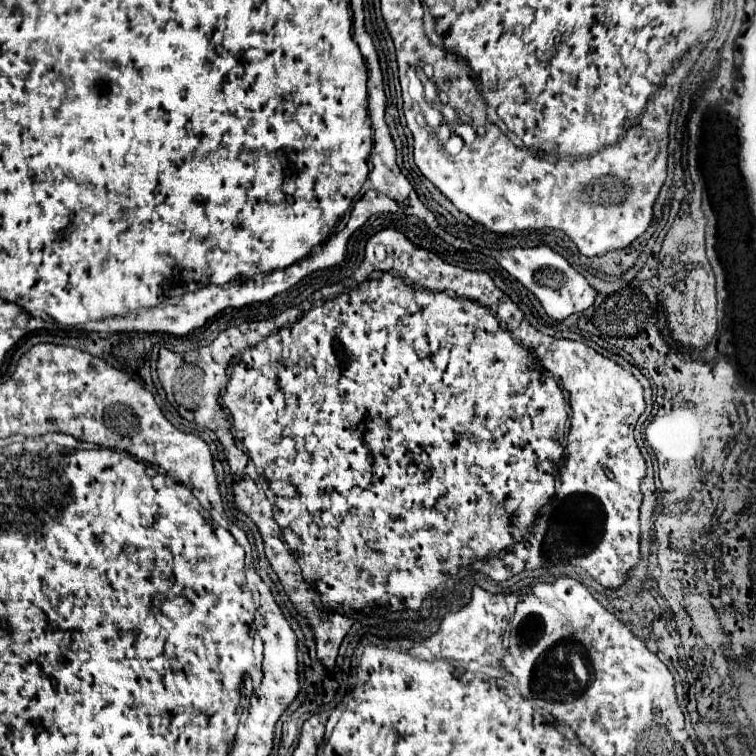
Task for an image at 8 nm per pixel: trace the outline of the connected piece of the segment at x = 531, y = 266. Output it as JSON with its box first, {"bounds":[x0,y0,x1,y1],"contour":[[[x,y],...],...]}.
{"bounds":[483,245,597,319],"contour":[[[547,245],[536,247],[513,247],[507,251],[497,251],[497,249],[483,249],[485,255],[493,257],[495,261],[501,263],[503,269],[507,269],[517,281],[521,281],[529,291],[535,293],[535,297],[541,301],[545,307],[547,315],[553,319],[565,319],[573,313],[585,311],[593,305],[597,291],[587,283],[587,279],[575,271],[567,259],[563,259],[559,253],[555,253]]]}

